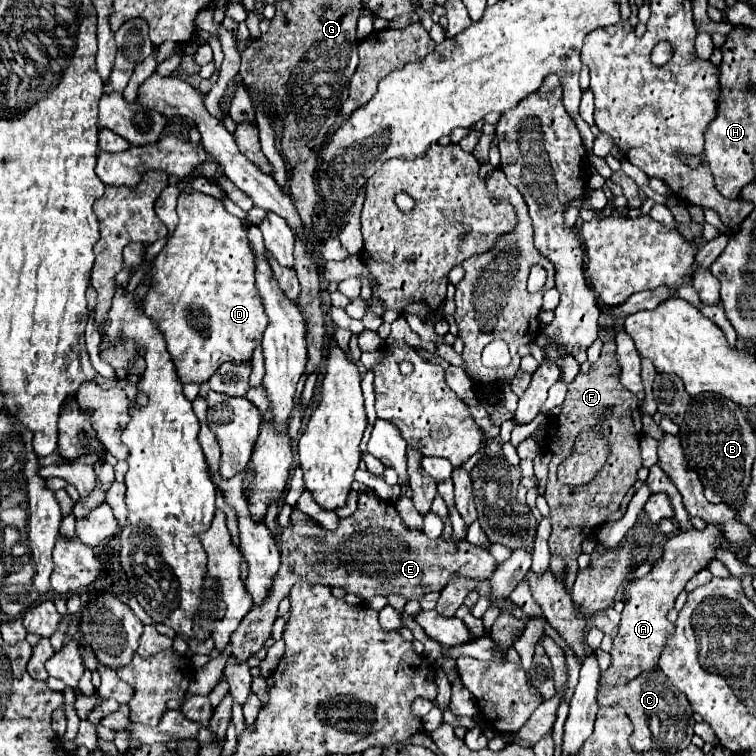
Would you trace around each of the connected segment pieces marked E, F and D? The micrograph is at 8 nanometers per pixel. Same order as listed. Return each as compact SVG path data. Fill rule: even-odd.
M360 491L356 513L342 519L336 531L320 527L316 521L310 521L308 515L300 513L300 509L294 509L292 527L282 529L280 535L280 553L282 565L274 577L268 601L264 601L262 607L254 605L232 633L230 643L236 663L246 663L262 649L278 617L278 603L290 593L296 581L344 587L348 593L354 593L362 599L370 599L374 595L388 597L396 593L406 599L420 601L430 591L442 591L452 575L484 581L498 567L488 551L474 547L468 541L454 543L444 541L442 537L428 539L422 531L408 529L394 505L366 491Z
M612 341L604 343L602 347L602 355L600 359L590 367L588 373L578 373L576 379L568 385L568 393L566 393L566 401L562 403L562 413L558 419L554 419L548 427L548 437L546 437L546 449L550 449L552 461L550 461L550 479L546 485L546 501L550 505L550 519L552 519L552 535L548 539L548 547L552 555L560 555L566 559L566 589L572 589L572 583L576 581L576 573L578 573L578 555L580 551L580 543L590 537L600 523L606 521L608 515L612 515L614 511L618 511L622 497L626 495L626 491L636 483L636 473L642 467L642 457L640 457L640 437L642 437L642 413L638 409L638 399L636 395L632 395L622 383L620 383L620 363L616 359L616 345ZM584 427L600 427L604 431L604 437L610 443L610 457L606 461L606 467L600 471L600 475L584 485L584 487L570 487L570 485L562 485L556 479L556 467L570 455L572 447L574 447L574 439L580 435L580 431Z
M192 191L192 193L182 193L178 197L178 225L172 233L172 237L168 239L168 243L164 245L164 249L158 253L158 257L154 259L154 265L152 265L152 271L150 271L150 281L152 281L152 287L150 291L146 293L144 301L142 301L142 311L148 311L148 317L156 323L156 329L164 335L166 339L166 349L168 353L172 355L172 363L176 367L176 373L178 373L178 379L180 383L204 383L208 381L216 369L220 369L220 365L224 363L250 363L252 361L252 353L256 347L260 347L260 339L262 339L262 333L264 333L264 327L268 327L268 317L264 315L264 305L260 303L260 295L256 291L256 279L254 279L254 269L256 269L256 255L252 255L252 247L248 243L248 227L244 225L242 219L230 215L226 209L224 209L224 203L214 199L210 195L205 193Z

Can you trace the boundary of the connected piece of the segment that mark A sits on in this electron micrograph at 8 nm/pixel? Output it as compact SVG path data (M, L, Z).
M712 523L712 525L706 525L706 529L702 529L702 531L690 529L690 531L680 531L678 535L672 535L666 541L664 555L660 557L660 561L656 561L652 565L650 573L642 579L626 583L630 599L624 603L620 631L614 639L614 647L612 647L612 653L610 653L612 655L612 665L606 673L602 673L602 683L606 683L606 685L624 685L632 677L640 675L642 671L650 671L652 667L658 665L660 651L664 649L664 643L666 643L668 635L674 631L674 625L668 623L668 619L666 619L668 609L674 607L674 601L682 593L686 583L698 571L702 571L712 559L716 559L716 549L718 547L730 549L732 553L736 553L736 557L742 563L746 563L748 549L738 545L738 543L732 543L730 539L726 539L724 531L720 531L720 525Z

